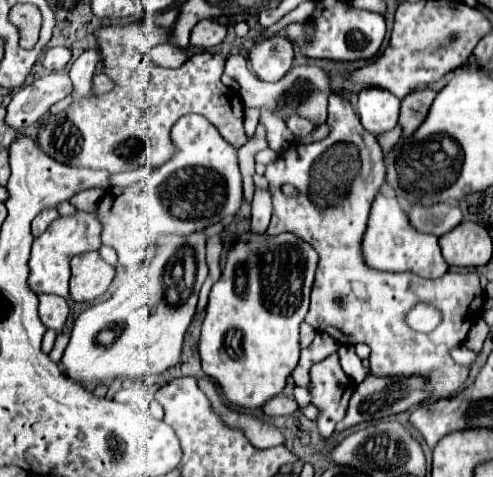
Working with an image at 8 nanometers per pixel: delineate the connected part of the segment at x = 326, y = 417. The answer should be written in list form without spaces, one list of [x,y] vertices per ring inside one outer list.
[[[338,353],[314,363],[310,369],[312,403],[322,411],[318,417],[318,431],[324,439],[334,433],[336,423],[344,417],[346,405],[354,393],[354,383],[342,371]]]

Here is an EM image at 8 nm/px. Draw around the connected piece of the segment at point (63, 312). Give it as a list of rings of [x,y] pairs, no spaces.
[[[38,293],[38,311],[40,311],[40,321],[48,325],[48,329],[60,331],[64,327],[64,321],[68,317],[68,303],[64,297],[58,295],[48,295],[48,293]]]

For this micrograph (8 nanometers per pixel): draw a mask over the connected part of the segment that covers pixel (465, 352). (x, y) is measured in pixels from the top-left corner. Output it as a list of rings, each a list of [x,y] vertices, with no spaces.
[[[464,345],[452,347],[452,349],[450,349],[450,355],[454,355],[454,361],[456,361],[458,365],[466,365],[466,367],[472,367],[472,363],[476,361],[476,353],[472,353],[470,349],[466,349]]]

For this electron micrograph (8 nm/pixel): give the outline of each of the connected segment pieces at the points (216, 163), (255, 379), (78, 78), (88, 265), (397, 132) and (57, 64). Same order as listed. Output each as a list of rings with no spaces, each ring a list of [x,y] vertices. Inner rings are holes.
[[[186,115],[172,129],[178,153],[140,183],[110,189],[98,205],[102,217],[102,245],[118,253],[118,263],[134,265],[148,257],[148,247],[160,233],[186,235],[208,225],[230,221],[242,205],[242,177],[236,149],[202,115]]]
[[[246,233],[230,249],[220,281],[212,287],[206,317],[202,323],[202,333],[198,341],[198,353],[202,361],[202,371],[216,381],[226,403],[240,409],[260,409],[266,401],[276,397],[284,387],[286,379],[298,365],[300,349],[300,323],[308,313],[310,289],[314,281],[318,255],[306,241],[298,241],[292,233],[282,233],[278,237]]]
[[[86,49],[72,65],[70,69],[70,79],[74,83],[74,93],[76,95],[94,95],[92,93],[92,75],[96,69],[96,63],[100,59],[98,49]]]
[[[98,251],[82,253],[72,257],[70,261],[72,277],[70,277],[70,297],[78,303],[98,299],[106,293],[108,285],[112,283],[116,271],[108,265]]]
[[[400,125],[394,131],[388,131],[384,135],[378,135],[378,141],[380,141],[380,145],[382,145],[384,151],[390,151],[390,147],[398,141],[398,137],[402,137],[402,127]]]
[[[50,47],[46,51],[44,59],[42,59],[42,65],[48,71],[60,71],[60,69],[64,69],[68,65],[70,57],[72,55],[70,55],[70,49],[68,47]]]

